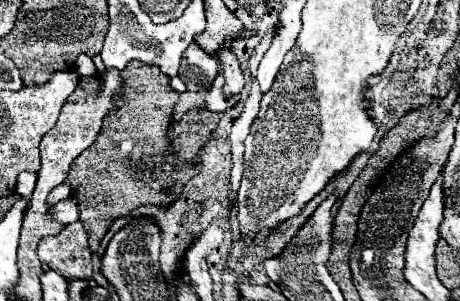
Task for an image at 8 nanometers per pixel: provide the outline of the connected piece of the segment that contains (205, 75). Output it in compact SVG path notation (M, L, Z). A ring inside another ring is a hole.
M192 42L186 48L178 70L178 76L186 84L186 88L192 92L206 90L216 74L218 74L216 58L212 54L206 54L196 42Z

